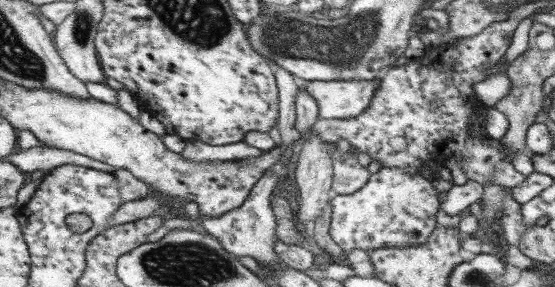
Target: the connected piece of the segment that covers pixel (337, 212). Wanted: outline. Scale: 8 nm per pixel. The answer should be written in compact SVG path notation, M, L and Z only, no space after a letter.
M379 168L358 191L332 195L328 233L344 252L360 248L369 252L386 247L410 247L427 242L428 234L438 226L438 192L422 175L406 174L400 168Z

